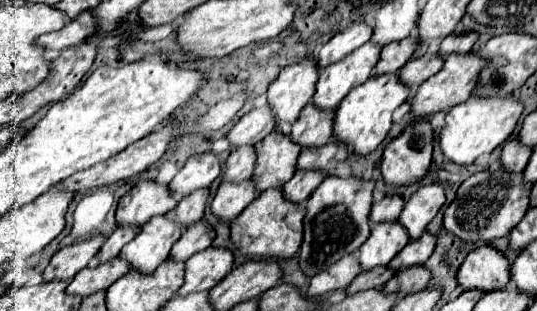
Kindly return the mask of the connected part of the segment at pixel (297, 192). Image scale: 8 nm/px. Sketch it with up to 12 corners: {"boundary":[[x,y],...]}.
{"boundary":[[297,170],[283,186],[285,198],[303,202],[325,174]]}

